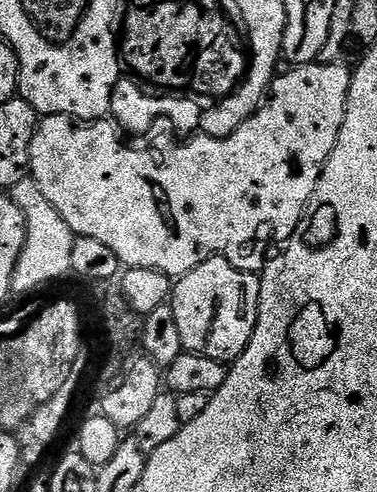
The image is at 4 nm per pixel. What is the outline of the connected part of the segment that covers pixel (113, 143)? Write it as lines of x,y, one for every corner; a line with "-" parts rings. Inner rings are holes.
315,63
313,65
300,65
287,68
287,73
275,76
269,90
270,98
266,106
259,108
251,115
238,129
233,130
230,138
225,141
222,137
202,137
194,135
189,138
187,145
178,145
166,157
162,169
154,173
154,157
150,153
141,153
138,149
129,149
121,141
119,130
115,122
110,119
103,119
93,123
79,123
72,117
42,117
37,122
34,130
34,138
30,144
30,164
28,166
29,176
40,187
44,199
60,211
64,223
68,223
71,231
79,237
97,239
99,243
106,244
109,249
116,251
119,262
131,269
155,269
161,273
168,274
171,279
179,279
191,272
194,268
200,267
208,259
223,257
244,272
261,274
266,268
269,251
273,245
281,246
290,240
290,236
298,230
298,224
302,222
307,205
314,197
318,186
320,175
326,166
326,160
332,155
336,147
336,139
340,135
340,127
344,123
346,114
346,100
350,90
351,70
345,64
327,65

